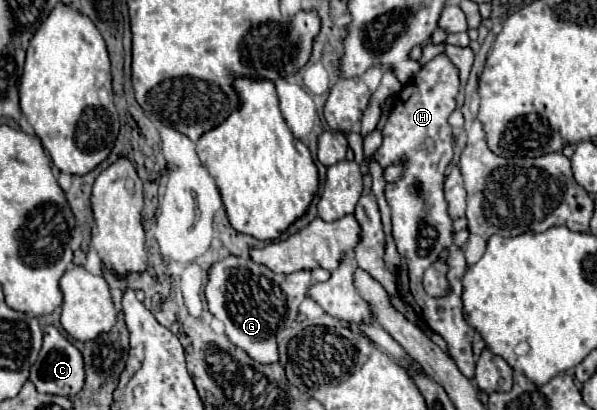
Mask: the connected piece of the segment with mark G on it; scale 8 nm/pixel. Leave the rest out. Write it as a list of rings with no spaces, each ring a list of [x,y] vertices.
[[[228,256],[210,268],[206,302],[210,312],[224,322],[226,336],[234,346],[242,348],[260,364],[274,364],[280,360],[276,332],[286,322],[286,318],[298,316],[298,306],[308,296],[310,284],[312,276],[308,270],[294,274],[274,274],[264,264],[256,264],[250,258]]]

